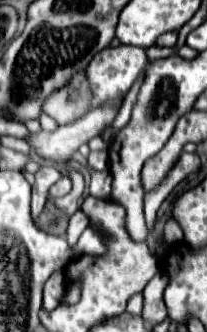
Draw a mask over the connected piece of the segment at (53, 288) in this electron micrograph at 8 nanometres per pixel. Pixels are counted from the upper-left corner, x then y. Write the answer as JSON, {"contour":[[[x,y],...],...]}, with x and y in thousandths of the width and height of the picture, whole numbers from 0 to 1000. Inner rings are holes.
{"contour":[[[266,819],[227,849],[217,849],[217,880],[208,880],[208,928],[217,934],[266,934],[304,898],[314,880],[314,843],[285,819]]]}

